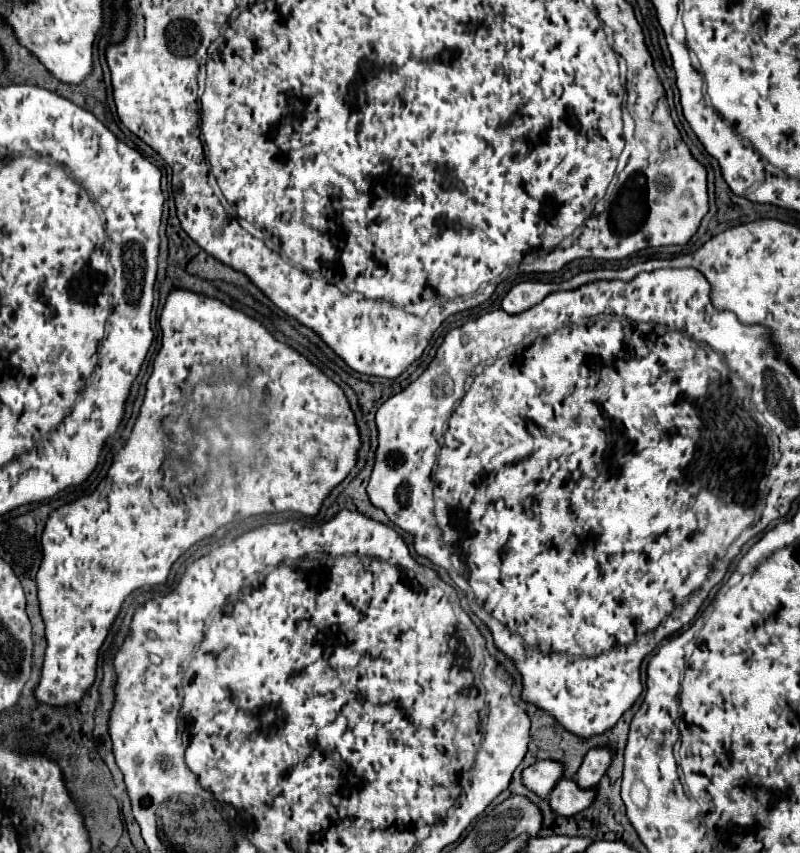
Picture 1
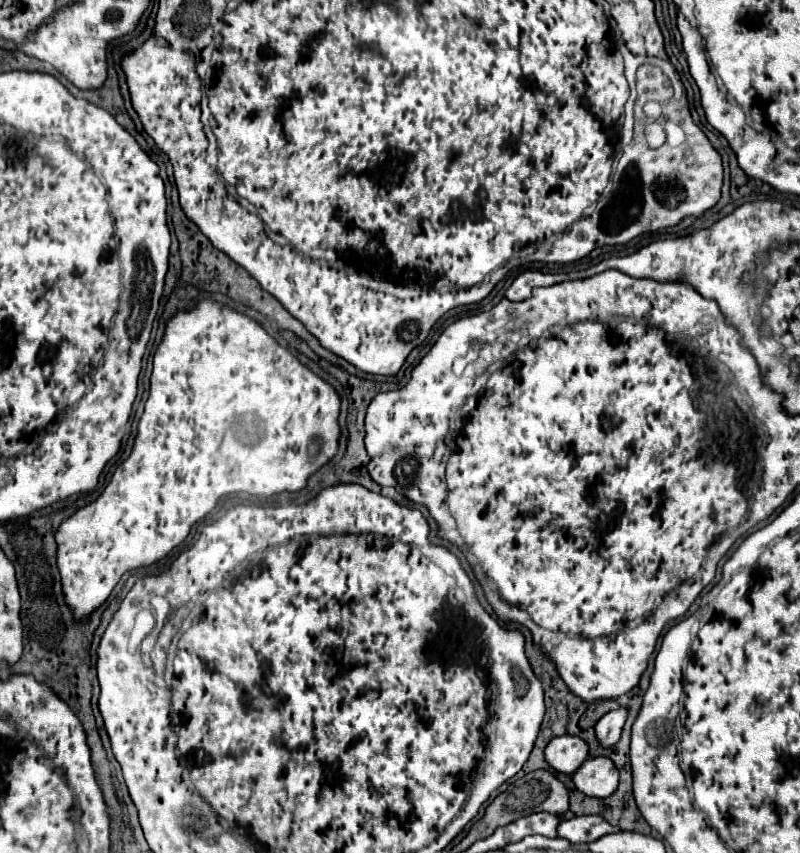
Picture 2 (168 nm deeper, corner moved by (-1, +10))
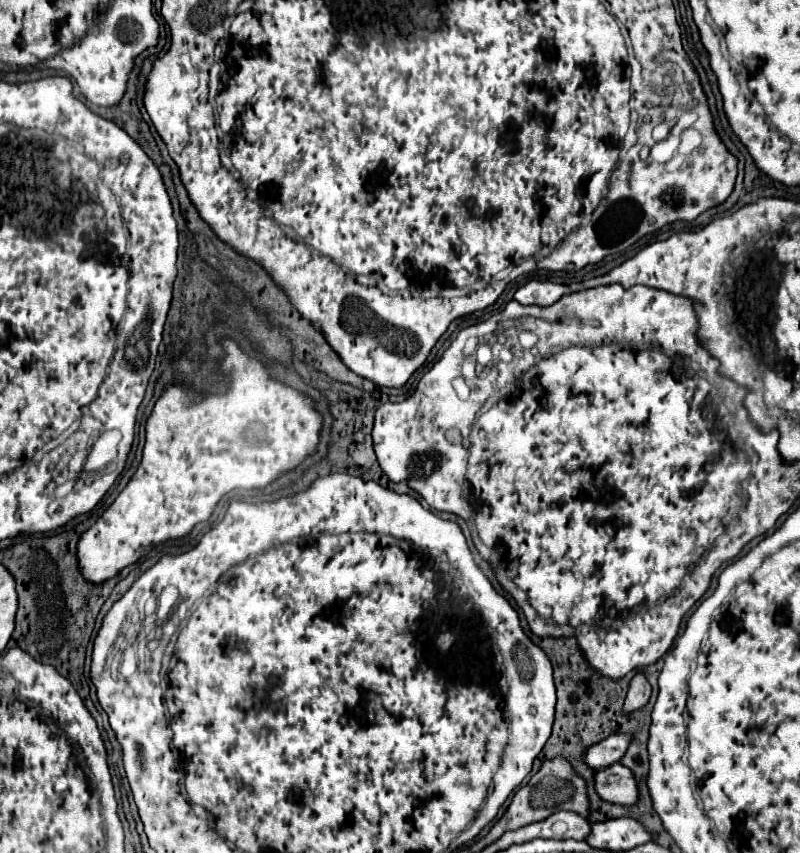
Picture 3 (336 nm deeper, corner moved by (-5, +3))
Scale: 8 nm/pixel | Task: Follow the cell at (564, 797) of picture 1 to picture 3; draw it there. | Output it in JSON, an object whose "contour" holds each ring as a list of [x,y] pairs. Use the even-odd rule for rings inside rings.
{"contour":[[[620,763],[596,771],[594,789],[600,799],[616,805],[632,805],[638,799],[638,787],[632,771]]]}

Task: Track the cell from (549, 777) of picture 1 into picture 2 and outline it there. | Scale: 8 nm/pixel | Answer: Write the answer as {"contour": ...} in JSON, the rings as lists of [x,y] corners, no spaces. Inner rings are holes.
{"contour":[[[558,736],[552,738],[550,744],[546,746],[546,760],[556,772],[564,774],[574,774],[584,760],[588,760],[590,746],[578,738],[578,736]]]}

